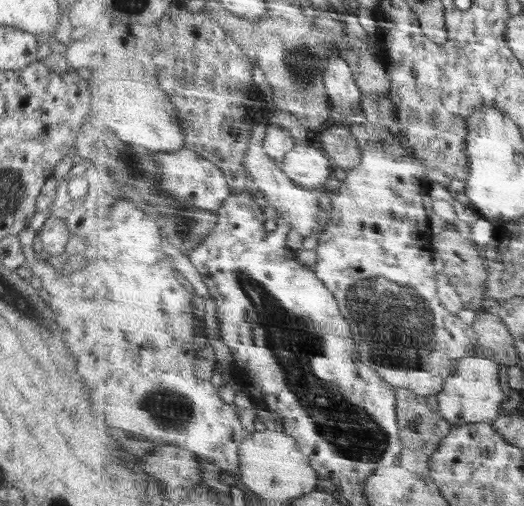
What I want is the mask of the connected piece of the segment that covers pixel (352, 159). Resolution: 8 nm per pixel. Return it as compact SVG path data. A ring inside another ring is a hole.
M331 124L317 138L317 142L334 160L337 167L348 171L363 163L363 152L351 127Z

